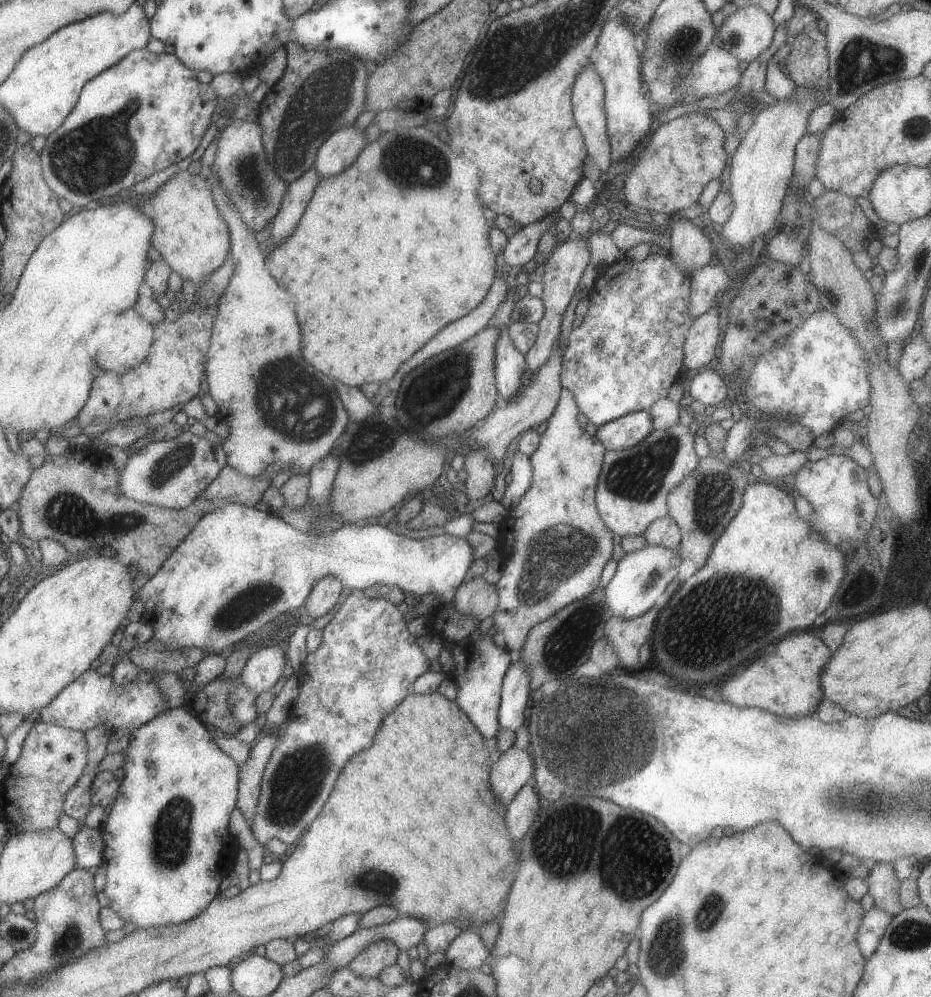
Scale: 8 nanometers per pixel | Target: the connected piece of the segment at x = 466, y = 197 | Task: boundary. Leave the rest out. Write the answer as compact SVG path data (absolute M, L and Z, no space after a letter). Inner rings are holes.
M424 125L382 132L377 140L362 150L346 170L321 178L293 233L276 244L274 250L266 252L265 260L276 282L296 298L296 314L302 328L302 356L306 358L308 364L312 364L328 378L340 380L342 384L348 386L361 387L365 384L390 381L400 366L435 334L438 334L448 323L468 314L468 311L484 300L490 287L498 278L498 268L497 254L492 250L489 241L490 226L482 213L479 194L480 177L481 173L476 164L472 162L466 164L462 156L456 156L448 148L448 144L444 144ZM420 166L428 170L428 178L420 176Z

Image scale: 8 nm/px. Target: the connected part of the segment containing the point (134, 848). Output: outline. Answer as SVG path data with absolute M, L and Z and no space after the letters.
M187 707L164 709L154 716L152 720L133 730L130 735L131 741L125 752L125 761L122 766L127 775L120 783L120 790L116 800L113 802L108 822L100 827L105 840L104 860L106 866L108 866L107 883L103 892L109 900L108 906L114 912L117 912L125 922L135 924L137 930L148 927L172 926L173 924L186 922L206 910L212 899L221 892L220 884L222 884L222 880L234 869L234 864L237 862L237 854L241 846L238 844L238 839L230 833L228 821L232 810L237 807L239 797L239 763L228 757L216 746L208 727L198 720Z

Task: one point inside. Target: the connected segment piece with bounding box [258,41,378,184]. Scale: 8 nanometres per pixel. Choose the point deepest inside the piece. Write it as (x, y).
(321, 91)

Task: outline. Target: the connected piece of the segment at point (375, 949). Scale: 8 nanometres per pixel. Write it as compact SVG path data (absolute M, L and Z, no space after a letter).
M379 940L359 952L350 962L349 969L363 979L378 979L387 966L396 964L401 950L389 940Z

